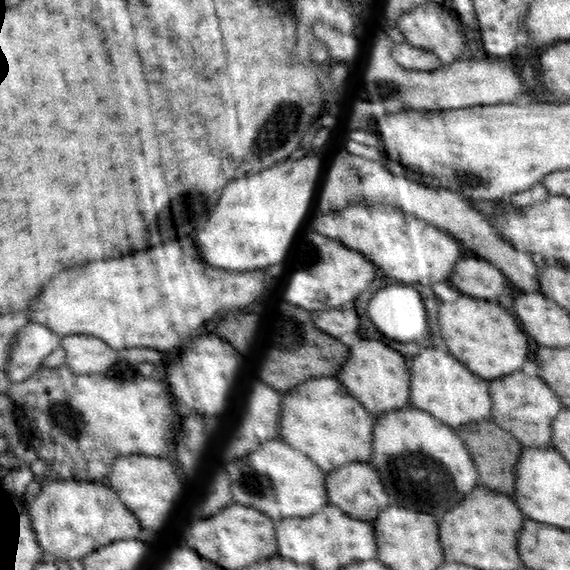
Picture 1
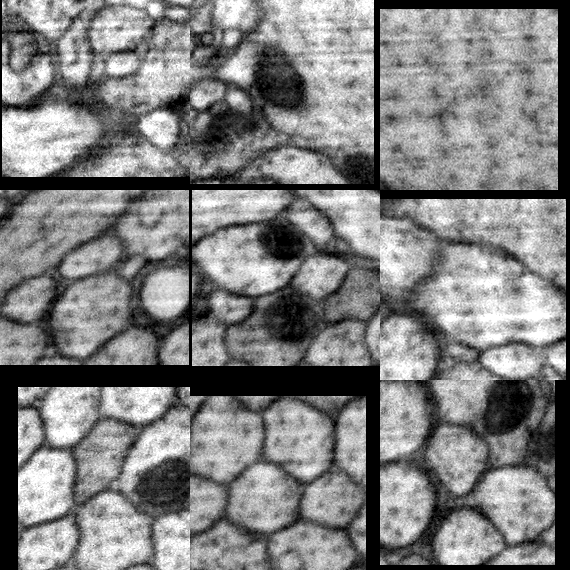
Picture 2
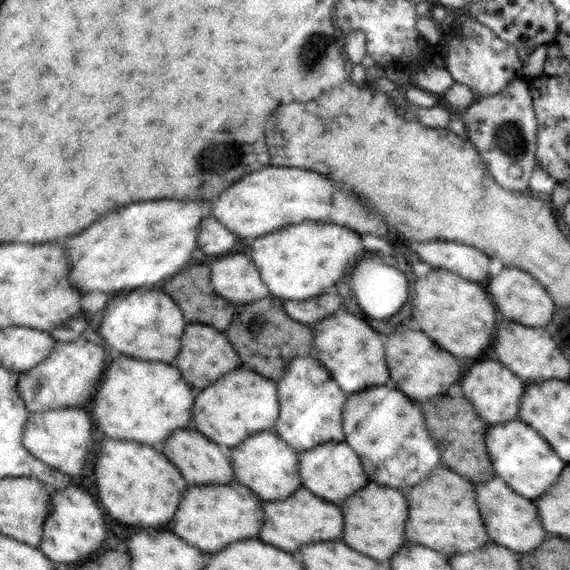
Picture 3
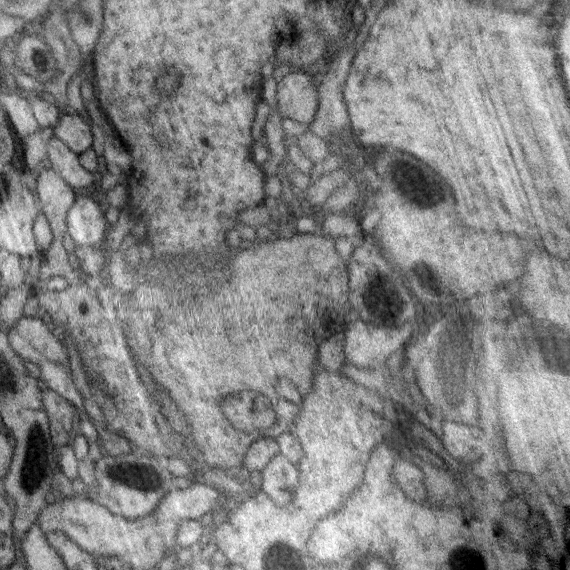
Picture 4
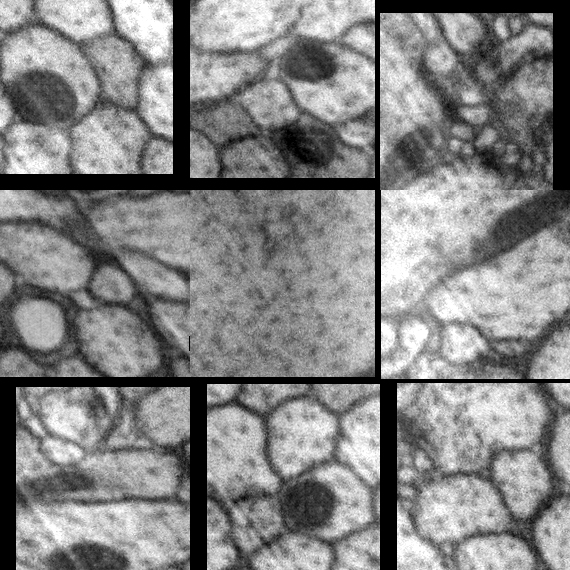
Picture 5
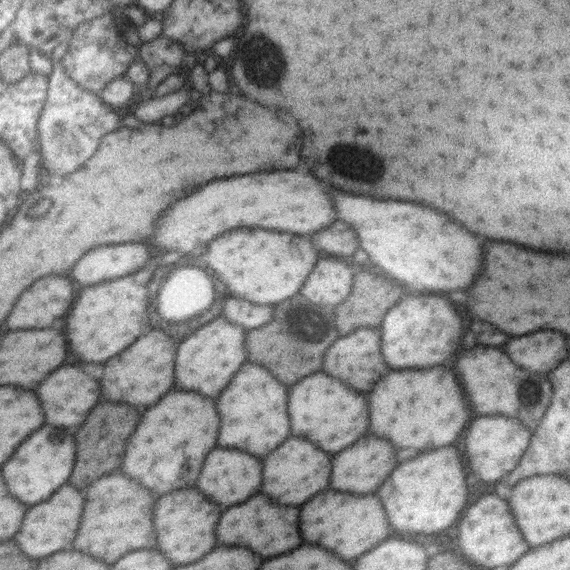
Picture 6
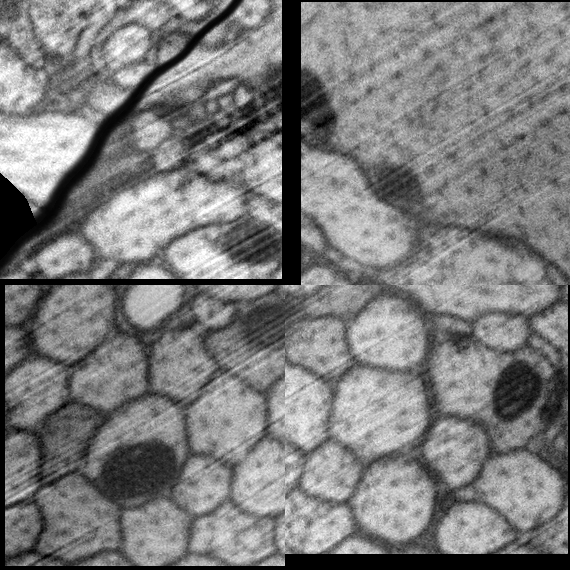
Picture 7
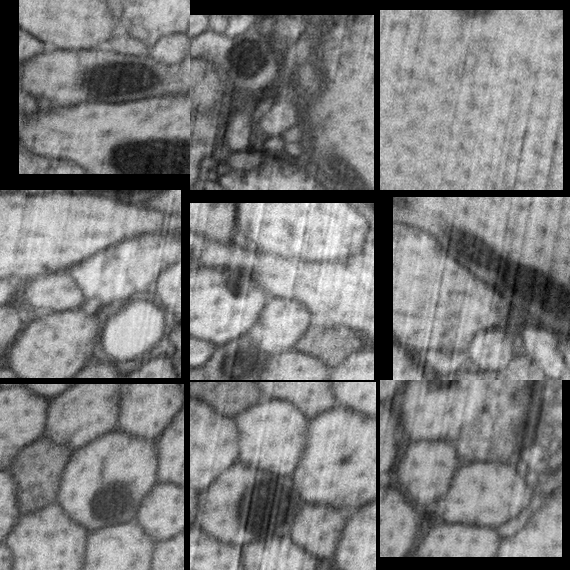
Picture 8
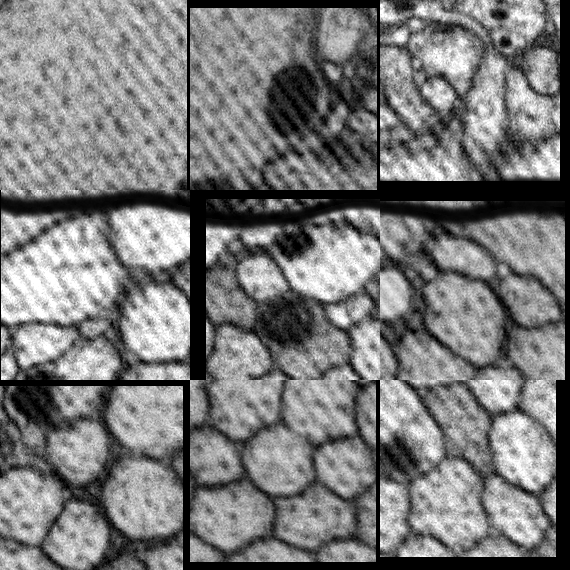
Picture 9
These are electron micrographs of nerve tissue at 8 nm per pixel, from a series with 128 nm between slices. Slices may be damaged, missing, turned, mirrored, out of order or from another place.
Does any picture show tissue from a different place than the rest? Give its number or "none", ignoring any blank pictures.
4

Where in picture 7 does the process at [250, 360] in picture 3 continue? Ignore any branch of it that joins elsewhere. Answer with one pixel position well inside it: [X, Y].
[259, 347]

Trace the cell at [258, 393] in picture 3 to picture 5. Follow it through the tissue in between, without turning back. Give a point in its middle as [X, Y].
[302, 431]

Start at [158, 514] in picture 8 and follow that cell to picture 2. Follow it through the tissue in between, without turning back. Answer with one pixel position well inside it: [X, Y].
[197, 503]

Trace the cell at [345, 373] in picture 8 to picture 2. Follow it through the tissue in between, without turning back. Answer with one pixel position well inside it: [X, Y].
[400, 355]

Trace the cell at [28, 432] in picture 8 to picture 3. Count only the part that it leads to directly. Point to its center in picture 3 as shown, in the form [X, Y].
[495, 393]

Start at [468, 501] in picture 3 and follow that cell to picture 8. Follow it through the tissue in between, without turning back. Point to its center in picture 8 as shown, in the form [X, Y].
[47, 546]

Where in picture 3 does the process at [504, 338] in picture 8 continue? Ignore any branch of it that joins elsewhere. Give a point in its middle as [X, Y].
[22, 348]

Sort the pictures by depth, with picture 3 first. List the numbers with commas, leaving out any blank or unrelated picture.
3, 6, 9, 2, 7, 1, 5, 8

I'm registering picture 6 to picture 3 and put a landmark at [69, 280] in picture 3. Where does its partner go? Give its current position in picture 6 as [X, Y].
[500, 280]

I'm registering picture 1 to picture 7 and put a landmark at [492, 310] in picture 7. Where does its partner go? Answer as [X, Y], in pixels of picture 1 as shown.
[85, 337]

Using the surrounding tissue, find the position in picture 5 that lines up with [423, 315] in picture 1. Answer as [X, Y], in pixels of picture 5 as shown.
[53, 317]

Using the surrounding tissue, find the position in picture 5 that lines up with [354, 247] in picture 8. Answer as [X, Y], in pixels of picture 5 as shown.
[204, 32]

